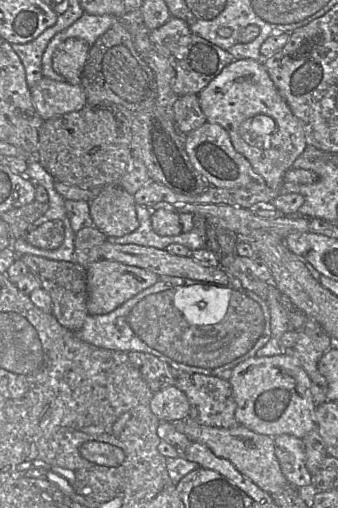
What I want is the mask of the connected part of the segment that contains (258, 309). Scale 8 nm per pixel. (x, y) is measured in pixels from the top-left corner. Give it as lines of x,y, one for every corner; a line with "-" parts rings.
159,276
159,279
155,284
127,300
112,312
101,315
88,315
83,326
78,331
72,332
74,332
82,341
100,348
123,351
127,353
130,351
151,353
168,363
172,368
180,368
187,373
197,373
211,376
217,376
224,370
233,369
239,363
251,357
274,356
288,352
281,347
279,344
279,339
272,337
270,311
267,303
254,292
243,288
237,278
231,278
227,286
221,286
215,284
204,284
197,280
188,278

